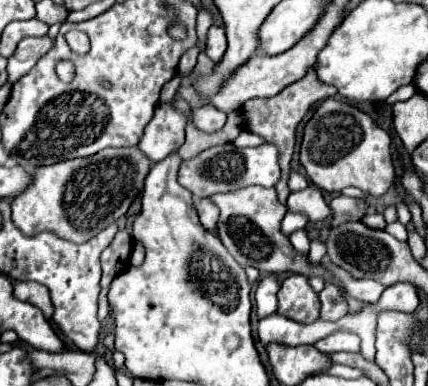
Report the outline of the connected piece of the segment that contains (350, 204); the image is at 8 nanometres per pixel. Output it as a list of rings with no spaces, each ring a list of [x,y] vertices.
[[[344,195],[334,197],[330,207],[334,211],[332,225],[344,223],[344,221],[360,221],[366,213],[366,203],[362,199],[352,199],[352,197],[344,197]]]

